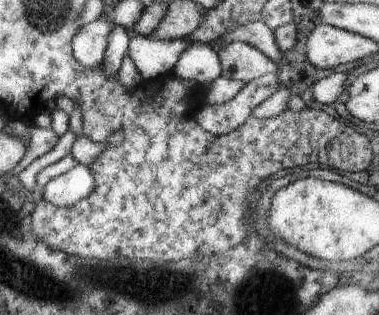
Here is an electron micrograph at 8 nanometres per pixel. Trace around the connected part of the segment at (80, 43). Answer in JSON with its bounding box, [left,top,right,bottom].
[70,19,114,69]

